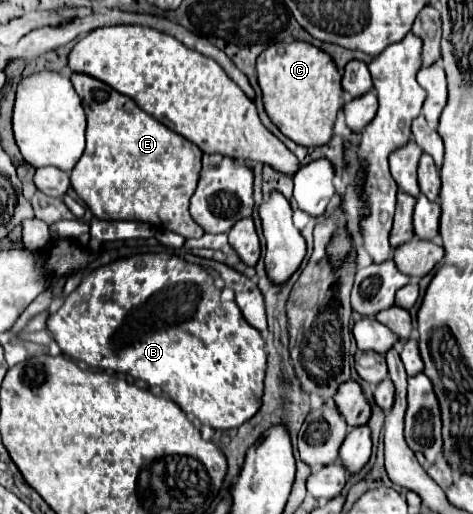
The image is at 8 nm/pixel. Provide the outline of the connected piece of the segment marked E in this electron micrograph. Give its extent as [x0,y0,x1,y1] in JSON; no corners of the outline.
[71,73,205,239]

